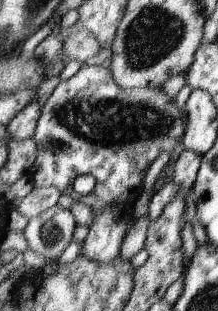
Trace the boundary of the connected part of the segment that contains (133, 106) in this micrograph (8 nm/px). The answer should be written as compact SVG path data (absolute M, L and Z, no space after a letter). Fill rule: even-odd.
M84 65L74 78L60 82L43 108L35 134L39 155L31 175L38 187L58 187L74 200L83 200L95 209L118 206L122 202L136 204L144 192L146 172L156 162L160 152L168 150L171 154L186 133L186 123L176 102L159 87L125 89L115 79L110 67ZM87 174L96 176L97 185L94 192L83 196L76 190L75 184L79 176Z

